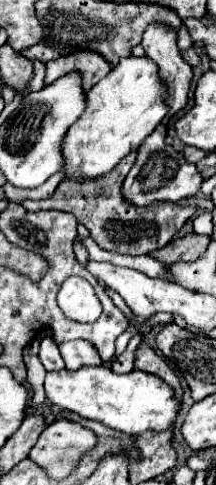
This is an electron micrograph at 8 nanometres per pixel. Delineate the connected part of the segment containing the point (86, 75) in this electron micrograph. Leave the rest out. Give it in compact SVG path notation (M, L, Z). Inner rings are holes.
M77 52L77 54L61 56L57 60L51 60L45 68L47 68L45 80L43 80L45 86L53 84L57 78L61 78L69 72L79 72L85 94L93 88L93 84L97 84L111 70L109 62L103 60L101 56L97 56L97 52Z

